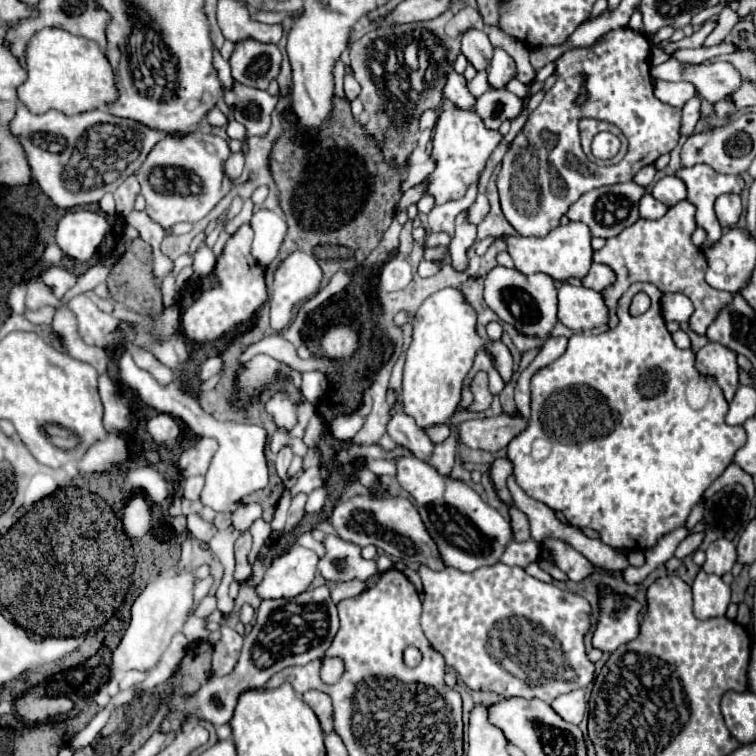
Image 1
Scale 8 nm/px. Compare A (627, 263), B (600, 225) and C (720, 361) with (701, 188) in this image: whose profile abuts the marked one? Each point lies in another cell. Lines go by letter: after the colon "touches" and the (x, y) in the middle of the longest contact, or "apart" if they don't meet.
A: touches (695, 210)
B: apart
C: apart

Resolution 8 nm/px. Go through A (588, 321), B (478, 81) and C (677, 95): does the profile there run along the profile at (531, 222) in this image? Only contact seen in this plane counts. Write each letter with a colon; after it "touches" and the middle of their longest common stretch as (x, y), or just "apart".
A: apart
B: apart
C: touches (660, 99)

